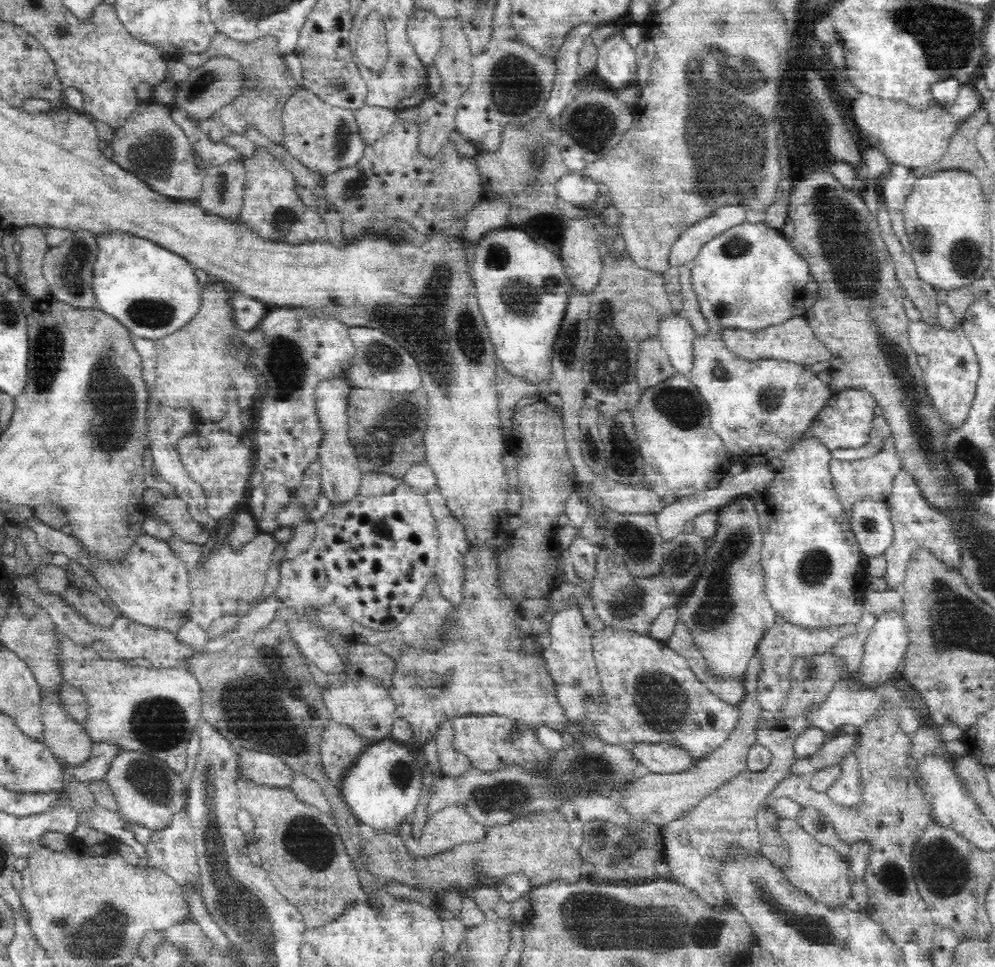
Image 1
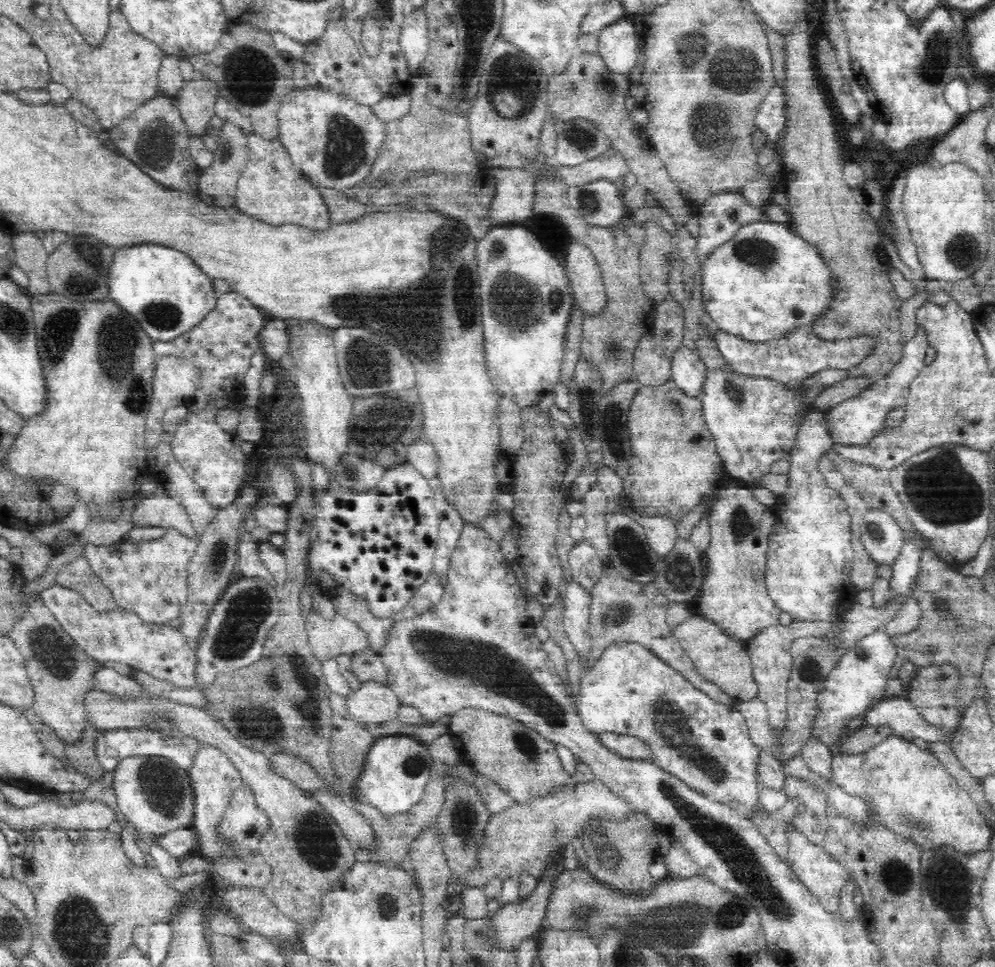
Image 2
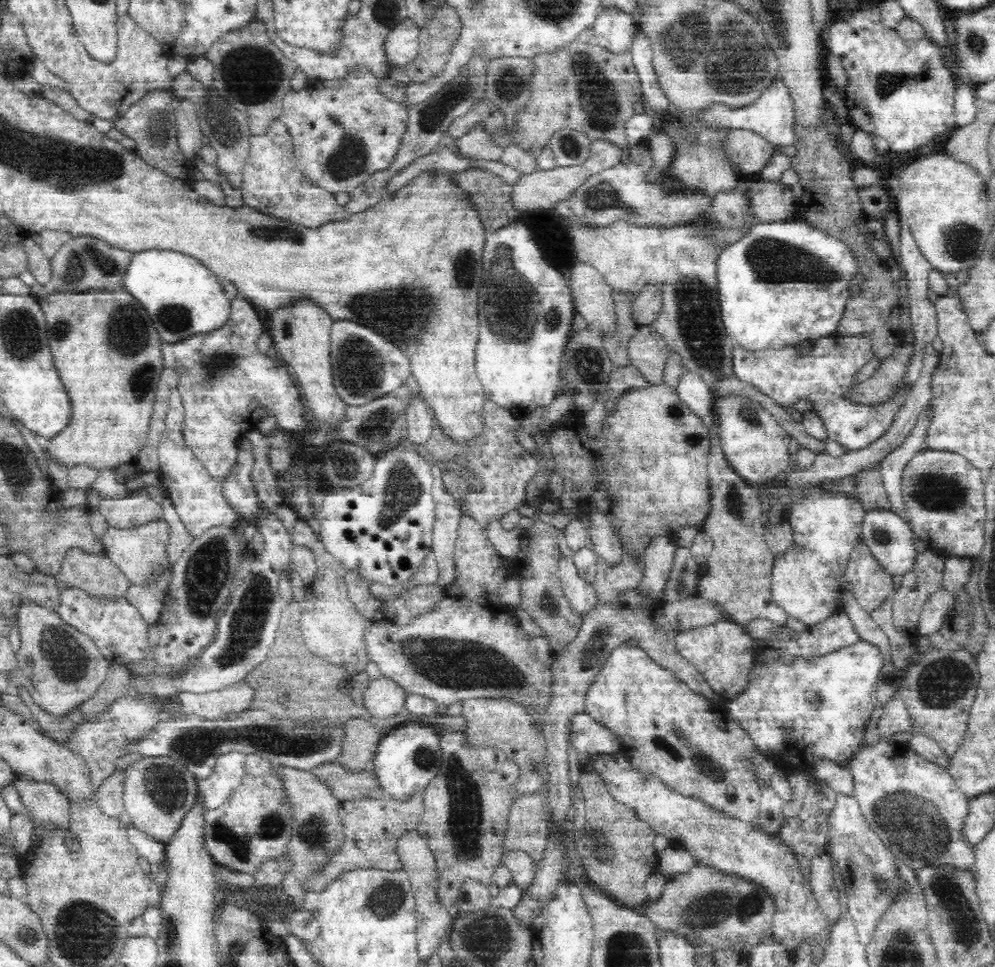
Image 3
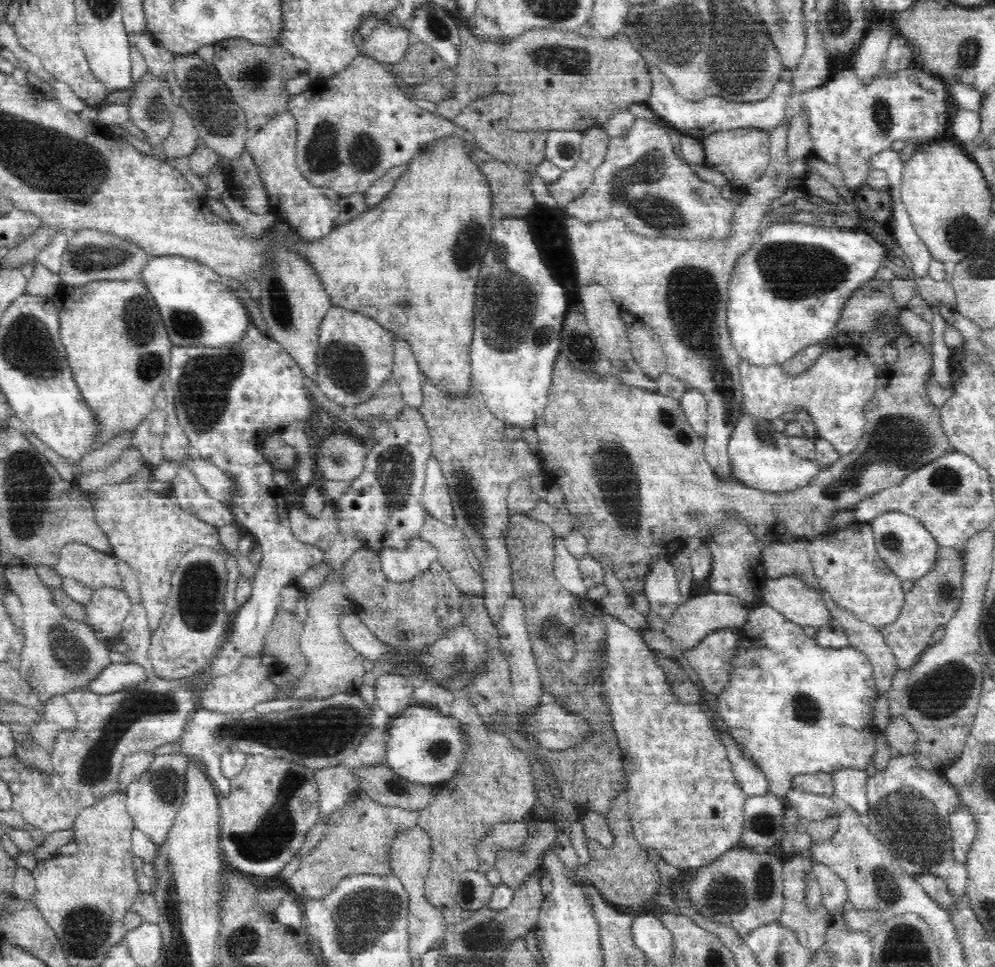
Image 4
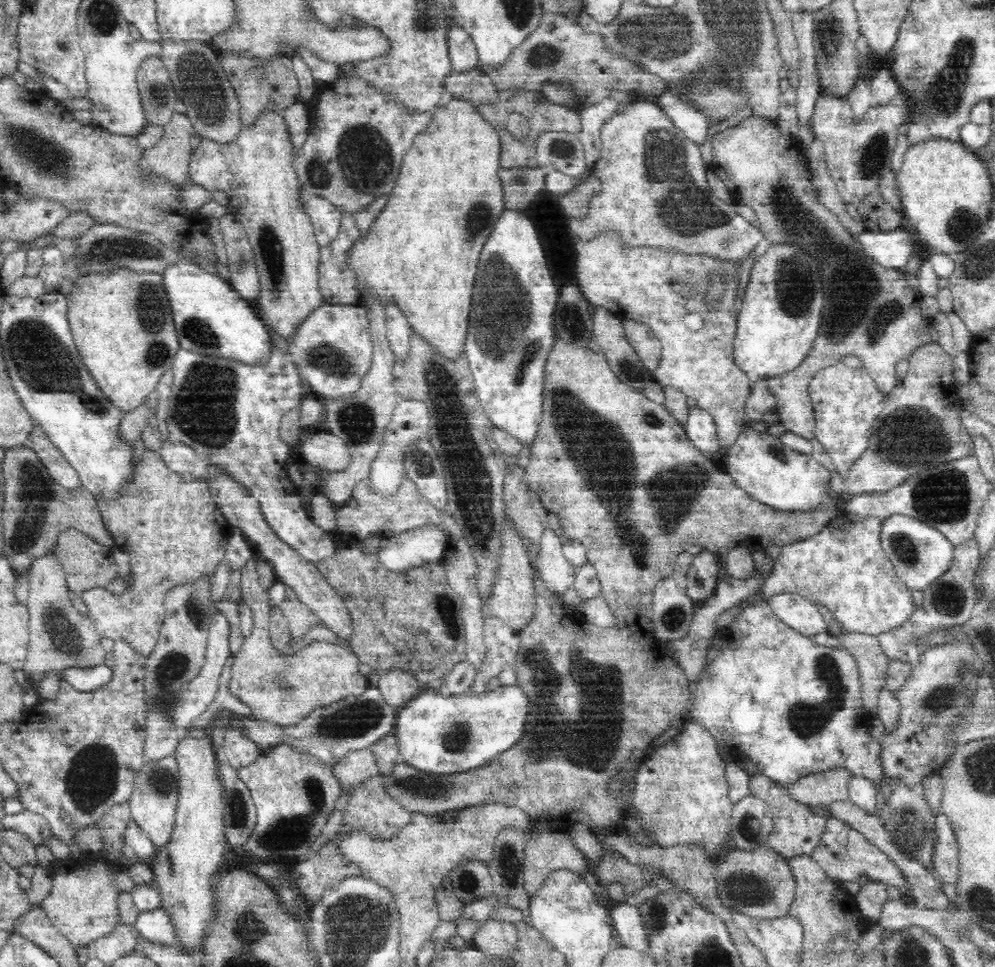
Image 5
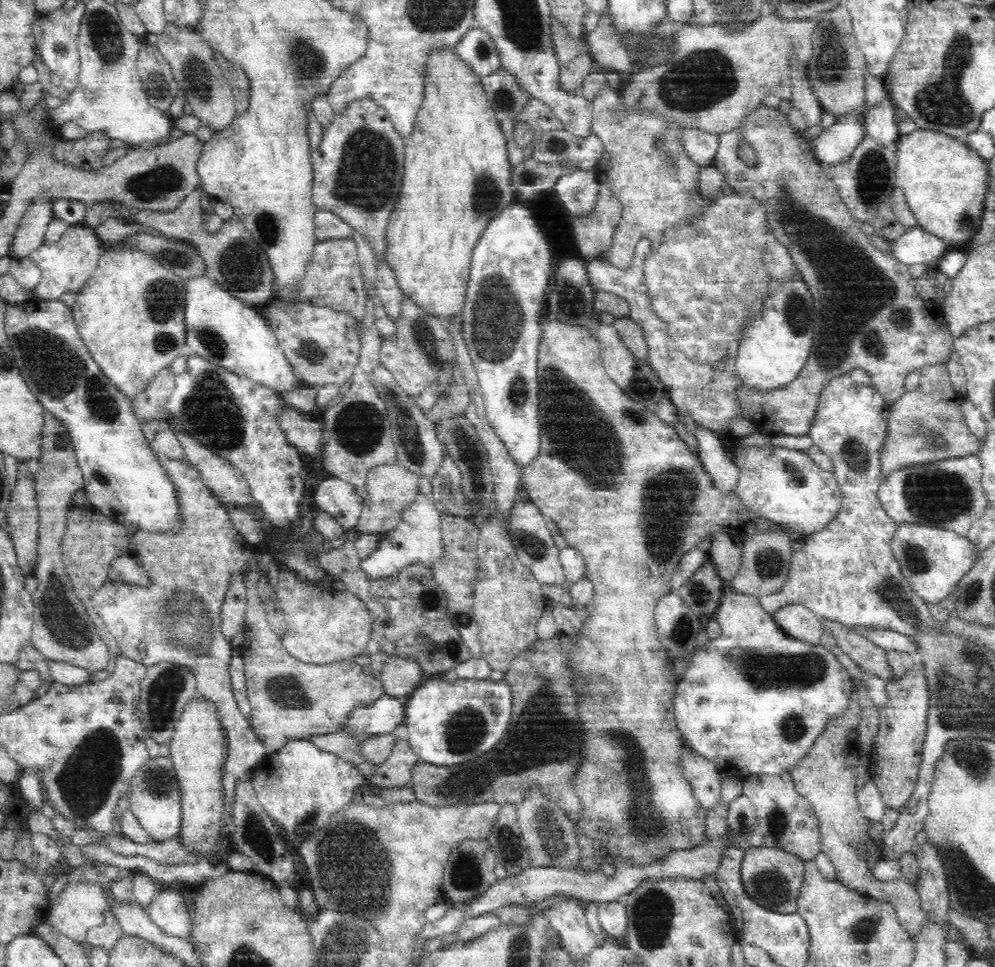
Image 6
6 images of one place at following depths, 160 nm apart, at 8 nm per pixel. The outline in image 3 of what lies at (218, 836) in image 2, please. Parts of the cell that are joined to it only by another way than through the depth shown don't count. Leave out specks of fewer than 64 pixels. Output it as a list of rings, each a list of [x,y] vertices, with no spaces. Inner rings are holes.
[[[240,751],[218,754],[208,776],[196,777],[197,802],[202,812],[219,809],[240,784],[247,755]]]

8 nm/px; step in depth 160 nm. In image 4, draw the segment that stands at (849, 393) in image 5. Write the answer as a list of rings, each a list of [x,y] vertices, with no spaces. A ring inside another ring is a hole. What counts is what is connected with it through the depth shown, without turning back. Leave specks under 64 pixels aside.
[[[835,339],[824,341],[822,352],[800,373],[788,373],[781,362],[760,365],[740,357],[739,375],[745,396],[743,410],[772,420],[785,412],[803,409],[812,417],[816,437],[830,441],[841,455],[845,455],[859,445],[867,428],[862,404],[874,392],[875,371],[876,366],[864,348],[851,341],[840,346]]]

